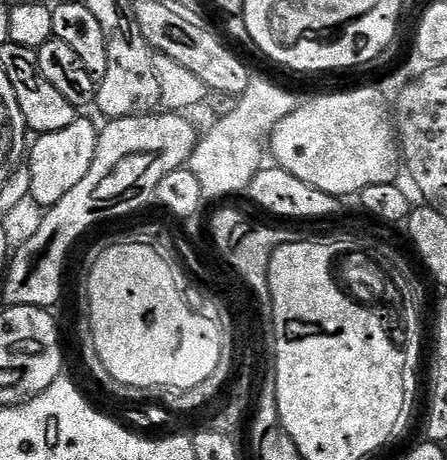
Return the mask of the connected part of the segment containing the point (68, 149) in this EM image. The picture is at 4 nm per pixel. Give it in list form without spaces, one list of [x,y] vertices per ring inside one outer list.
[[[79,119],[72,122],[68,127],[64,127],[64,131],[43,133],[37,140],[38,142],[34,146],[31,144],[28,149],[28,157],[30,153],[30,162],[28,162],[30,170],[30,197],[36,204],[42,205],[41,207],[49,207],[56,204],[68,191],[72,191],[72,187],[76,187],[76,183],[80,183],[80,179],[84,179],[84,175],[90,167],[89,161],[94,158],[96,125],[94,129],[92,122]]]

